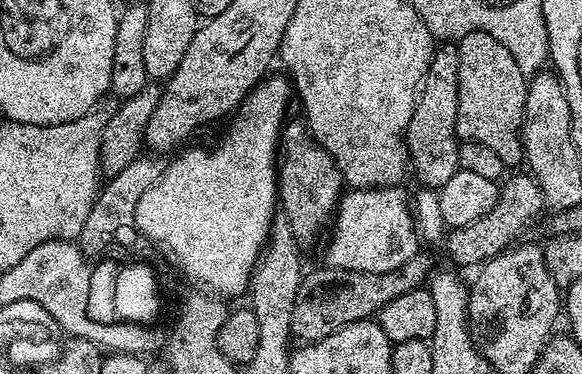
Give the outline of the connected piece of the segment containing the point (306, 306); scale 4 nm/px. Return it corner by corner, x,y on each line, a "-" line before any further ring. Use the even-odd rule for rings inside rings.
418,252
406,260
406,264
398,264
390,272
354,272
353,270
337,270
323,268
305,273
298,288
298,300
294,304
292,317
292,338
301,343
317,342
342,328
346,324
354,324
379,315
380,309
390,300
398,300
398,296
406,296
406,292
421,289
429,281
433,273
432,258
425,252

